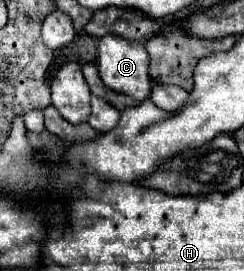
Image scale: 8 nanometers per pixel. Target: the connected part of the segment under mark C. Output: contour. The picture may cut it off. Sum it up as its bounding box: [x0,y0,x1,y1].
[97,36,149,102]

